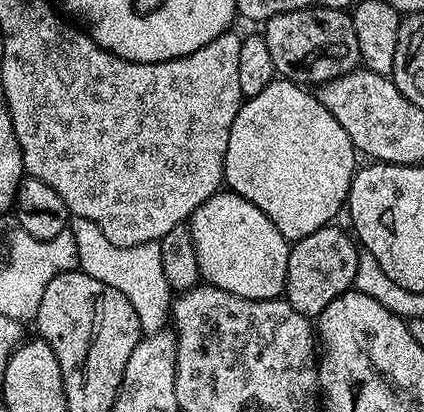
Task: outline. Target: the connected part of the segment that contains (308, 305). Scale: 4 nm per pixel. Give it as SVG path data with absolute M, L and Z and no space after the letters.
M329 224L318 228L318 232L310 232L310 236L297 238L291 243L288 252L283 297L290 308L294 308L294 312L309 320L319 319L330 300L353 289L361 251L357 243L347 233L344 235L338 227L339 225Z

